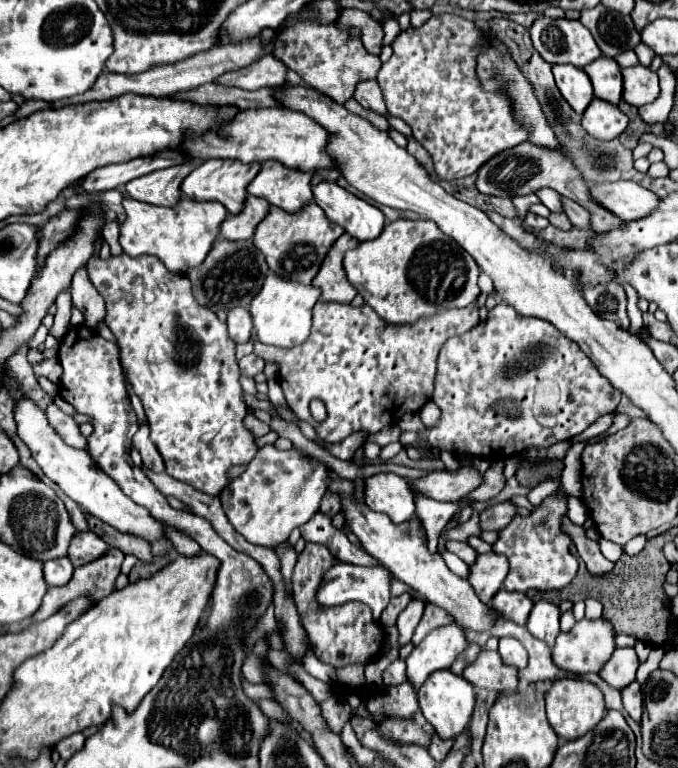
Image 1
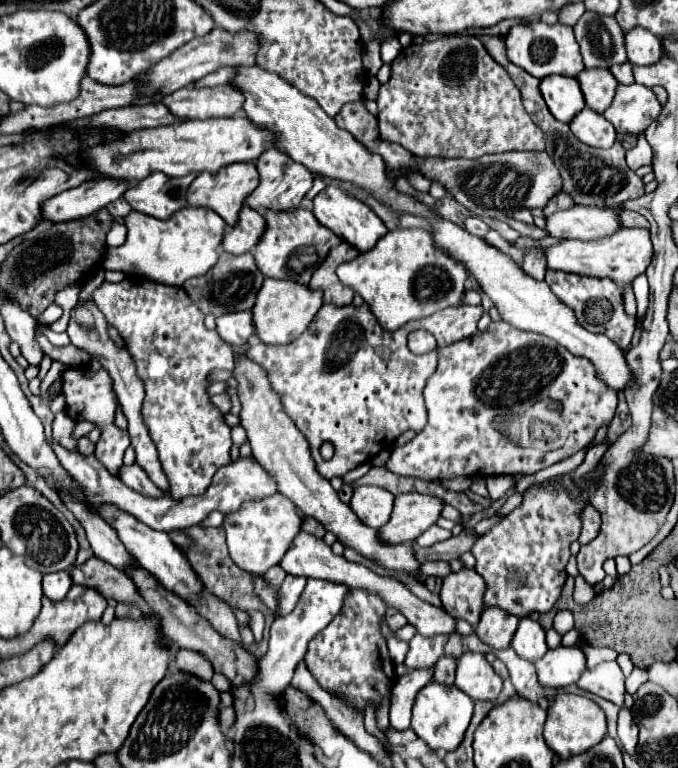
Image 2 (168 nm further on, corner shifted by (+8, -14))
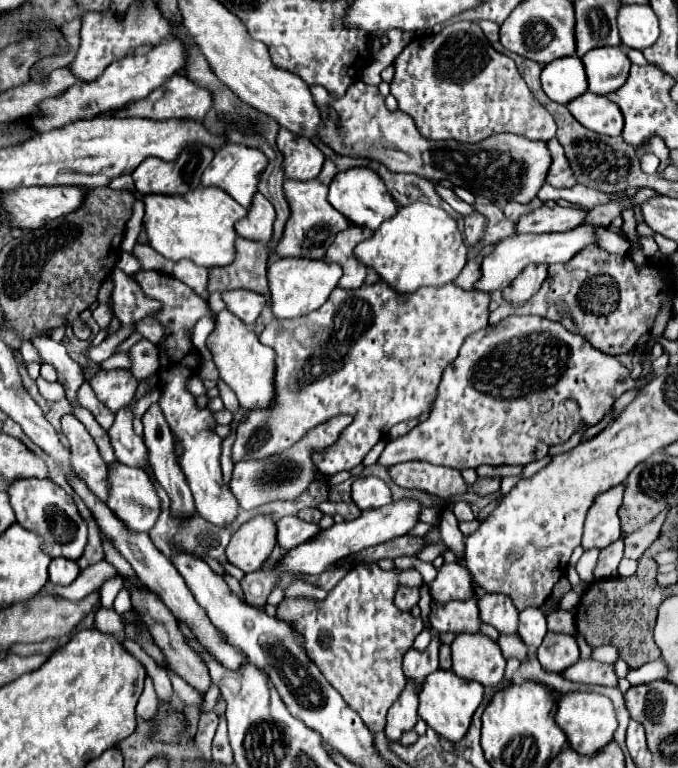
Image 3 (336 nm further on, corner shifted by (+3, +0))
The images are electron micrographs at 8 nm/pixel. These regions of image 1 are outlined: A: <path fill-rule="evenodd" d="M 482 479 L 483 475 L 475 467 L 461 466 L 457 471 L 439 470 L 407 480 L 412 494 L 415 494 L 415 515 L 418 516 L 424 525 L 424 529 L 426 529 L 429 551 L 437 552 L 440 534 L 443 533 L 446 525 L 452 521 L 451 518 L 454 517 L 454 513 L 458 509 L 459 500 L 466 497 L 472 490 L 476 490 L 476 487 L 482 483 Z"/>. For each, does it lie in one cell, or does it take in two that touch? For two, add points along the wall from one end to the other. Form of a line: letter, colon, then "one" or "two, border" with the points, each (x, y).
A: two, border (415, 496), (422, 495), (443, 502), (458, 502)

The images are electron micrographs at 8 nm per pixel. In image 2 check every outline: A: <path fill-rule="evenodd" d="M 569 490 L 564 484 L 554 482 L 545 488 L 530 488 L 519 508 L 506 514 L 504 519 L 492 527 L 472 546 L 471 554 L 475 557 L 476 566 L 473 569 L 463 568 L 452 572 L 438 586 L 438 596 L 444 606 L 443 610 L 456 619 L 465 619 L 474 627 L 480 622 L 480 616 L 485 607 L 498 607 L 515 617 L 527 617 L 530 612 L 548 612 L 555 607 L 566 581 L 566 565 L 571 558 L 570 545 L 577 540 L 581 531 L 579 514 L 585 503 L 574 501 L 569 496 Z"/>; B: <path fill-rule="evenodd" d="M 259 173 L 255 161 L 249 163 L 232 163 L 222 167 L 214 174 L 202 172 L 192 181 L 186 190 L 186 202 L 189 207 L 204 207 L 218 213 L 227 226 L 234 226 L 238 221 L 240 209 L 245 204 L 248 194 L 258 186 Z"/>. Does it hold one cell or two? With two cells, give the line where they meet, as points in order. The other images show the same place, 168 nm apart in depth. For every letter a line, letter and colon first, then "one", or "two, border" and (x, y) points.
A: two, border (473, 567), (485, 583), (483, 594), (485, 606)
B: one

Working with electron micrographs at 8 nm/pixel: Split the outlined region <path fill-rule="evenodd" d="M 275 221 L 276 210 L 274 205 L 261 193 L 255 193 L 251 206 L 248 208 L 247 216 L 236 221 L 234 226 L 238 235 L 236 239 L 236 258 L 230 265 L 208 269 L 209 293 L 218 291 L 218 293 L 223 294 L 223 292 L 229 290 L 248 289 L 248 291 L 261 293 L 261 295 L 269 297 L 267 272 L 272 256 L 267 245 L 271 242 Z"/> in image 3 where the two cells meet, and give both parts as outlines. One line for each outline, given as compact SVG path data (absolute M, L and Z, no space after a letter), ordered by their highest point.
M255 193L247 216L235 223L237 235L252 241L263 242L268 245L274 232L276 210L269 199L261 193Z
M238 236L236 258L230 265L208 269L208 290L223 294L234 289L248 289L269 297L268 264L272 256L263 242Z

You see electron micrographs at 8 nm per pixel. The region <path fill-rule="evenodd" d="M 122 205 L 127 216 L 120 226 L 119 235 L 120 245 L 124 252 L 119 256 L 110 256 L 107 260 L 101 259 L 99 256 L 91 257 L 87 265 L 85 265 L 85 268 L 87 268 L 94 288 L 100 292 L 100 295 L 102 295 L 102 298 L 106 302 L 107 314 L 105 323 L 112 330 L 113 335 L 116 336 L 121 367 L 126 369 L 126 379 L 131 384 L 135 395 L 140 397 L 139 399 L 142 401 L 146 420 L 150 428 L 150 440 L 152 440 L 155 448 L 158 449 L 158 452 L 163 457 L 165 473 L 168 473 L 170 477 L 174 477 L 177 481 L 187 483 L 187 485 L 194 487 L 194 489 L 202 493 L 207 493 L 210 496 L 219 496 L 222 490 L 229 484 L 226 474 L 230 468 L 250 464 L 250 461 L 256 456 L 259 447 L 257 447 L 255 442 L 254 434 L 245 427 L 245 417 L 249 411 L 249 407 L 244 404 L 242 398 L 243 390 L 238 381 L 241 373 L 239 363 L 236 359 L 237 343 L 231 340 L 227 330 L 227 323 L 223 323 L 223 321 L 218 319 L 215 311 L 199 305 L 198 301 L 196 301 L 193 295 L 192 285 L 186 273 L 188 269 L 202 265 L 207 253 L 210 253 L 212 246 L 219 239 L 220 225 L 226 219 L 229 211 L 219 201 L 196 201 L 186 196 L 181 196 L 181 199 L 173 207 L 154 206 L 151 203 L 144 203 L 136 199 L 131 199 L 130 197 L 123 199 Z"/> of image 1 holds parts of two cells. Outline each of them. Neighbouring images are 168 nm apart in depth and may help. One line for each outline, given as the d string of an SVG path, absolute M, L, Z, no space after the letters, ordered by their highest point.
M181 196L173 207L154 206L130 197L123 199L122 205L127 216L120 226L119 235L123 253L130 257L141 257L142 255L157 257L171 273L186 274L188 269L202 265L207 253L210 253L212 246L219 239L220 225L229 214L228 209L219 201L196 201L186 196Z
M122 253L119 256L110 256L110 258L105 260L96 256L89 259L85 268L87 268L94 288L100 292L100 295L102 295L102 298L106 302L107 314L105 323L112 330L113 335L116 336L121 367L126 369L126 379L131 384L135 395L140 397L139 399L142 401L146 420L150 428L150 440L152 440L155 448L158 449L158 452L163 457L165 473L168 473L170 477L174 477L177 481L187 483L187 485L194 487L194 489L202 493L207 493L210 496L219 496L222 490L229 484L226 474L230 468L250 464L250 461L253 460L259 449L255 442L254 434L245 427L245 417L249 411L249 407L244 404L242 398L243 390L238 381L241 373L239 363L236 359L237 343L231 340L227 330L227 323L223 323L223 321L218 319L215 311L199 305L193 295L192 285L186 274L171 273L157 257L144 255L141 257L130 257L126 253Z

